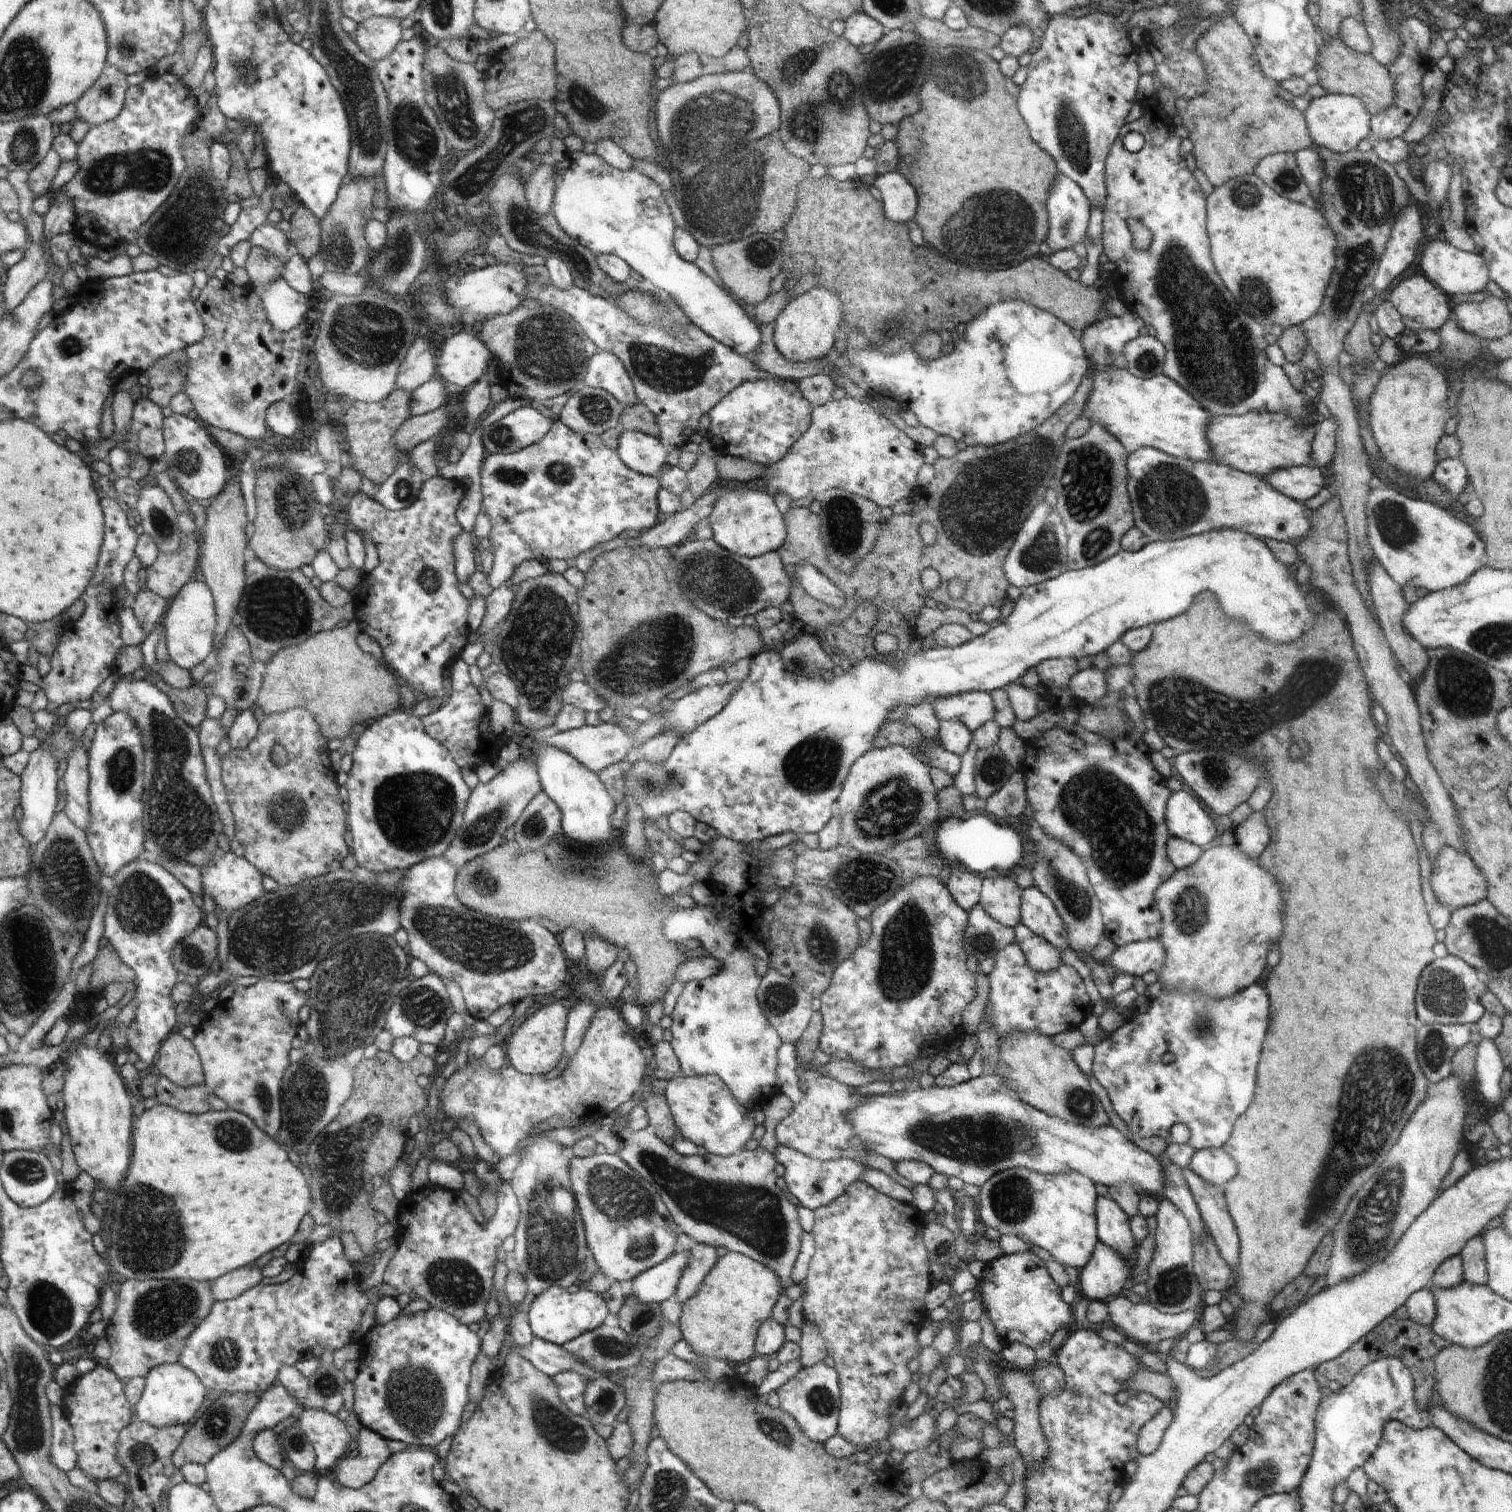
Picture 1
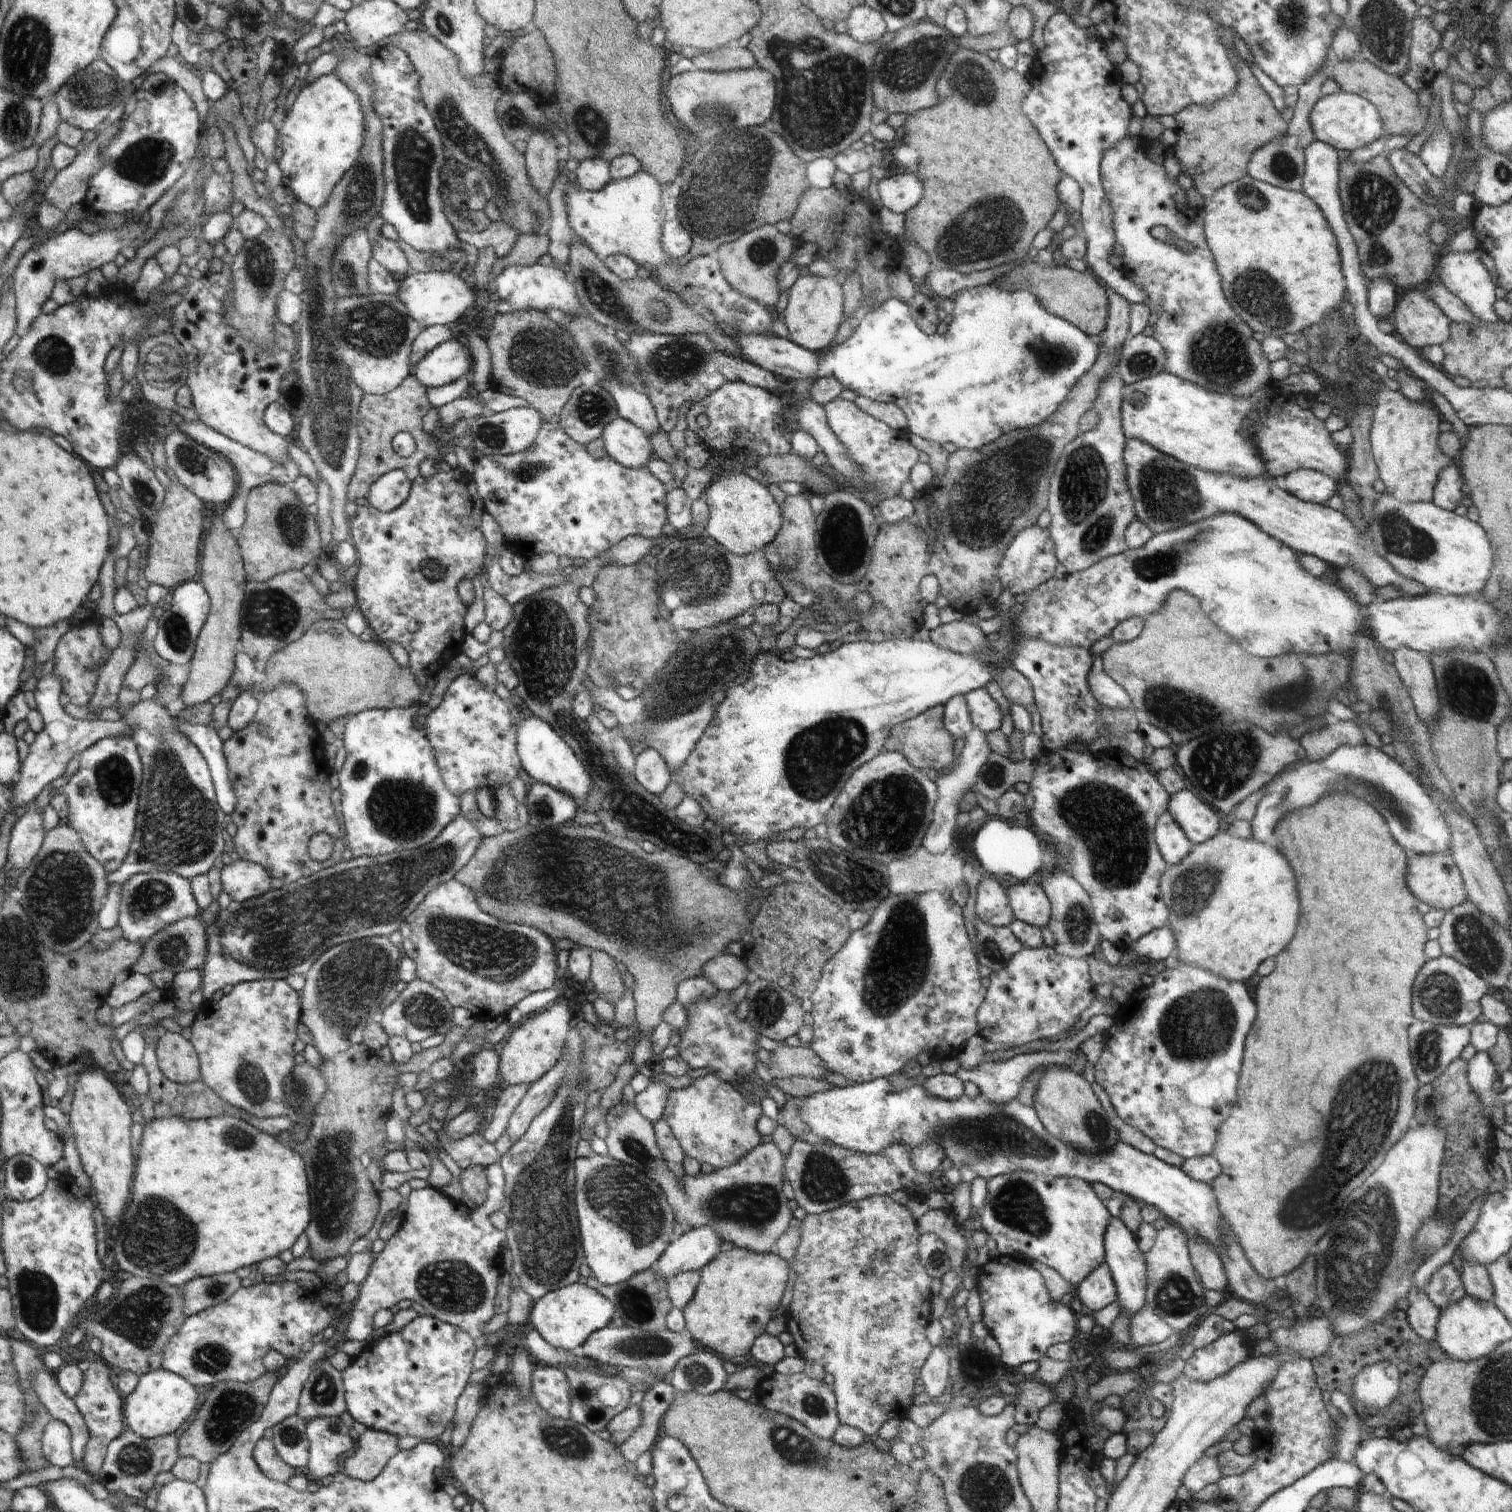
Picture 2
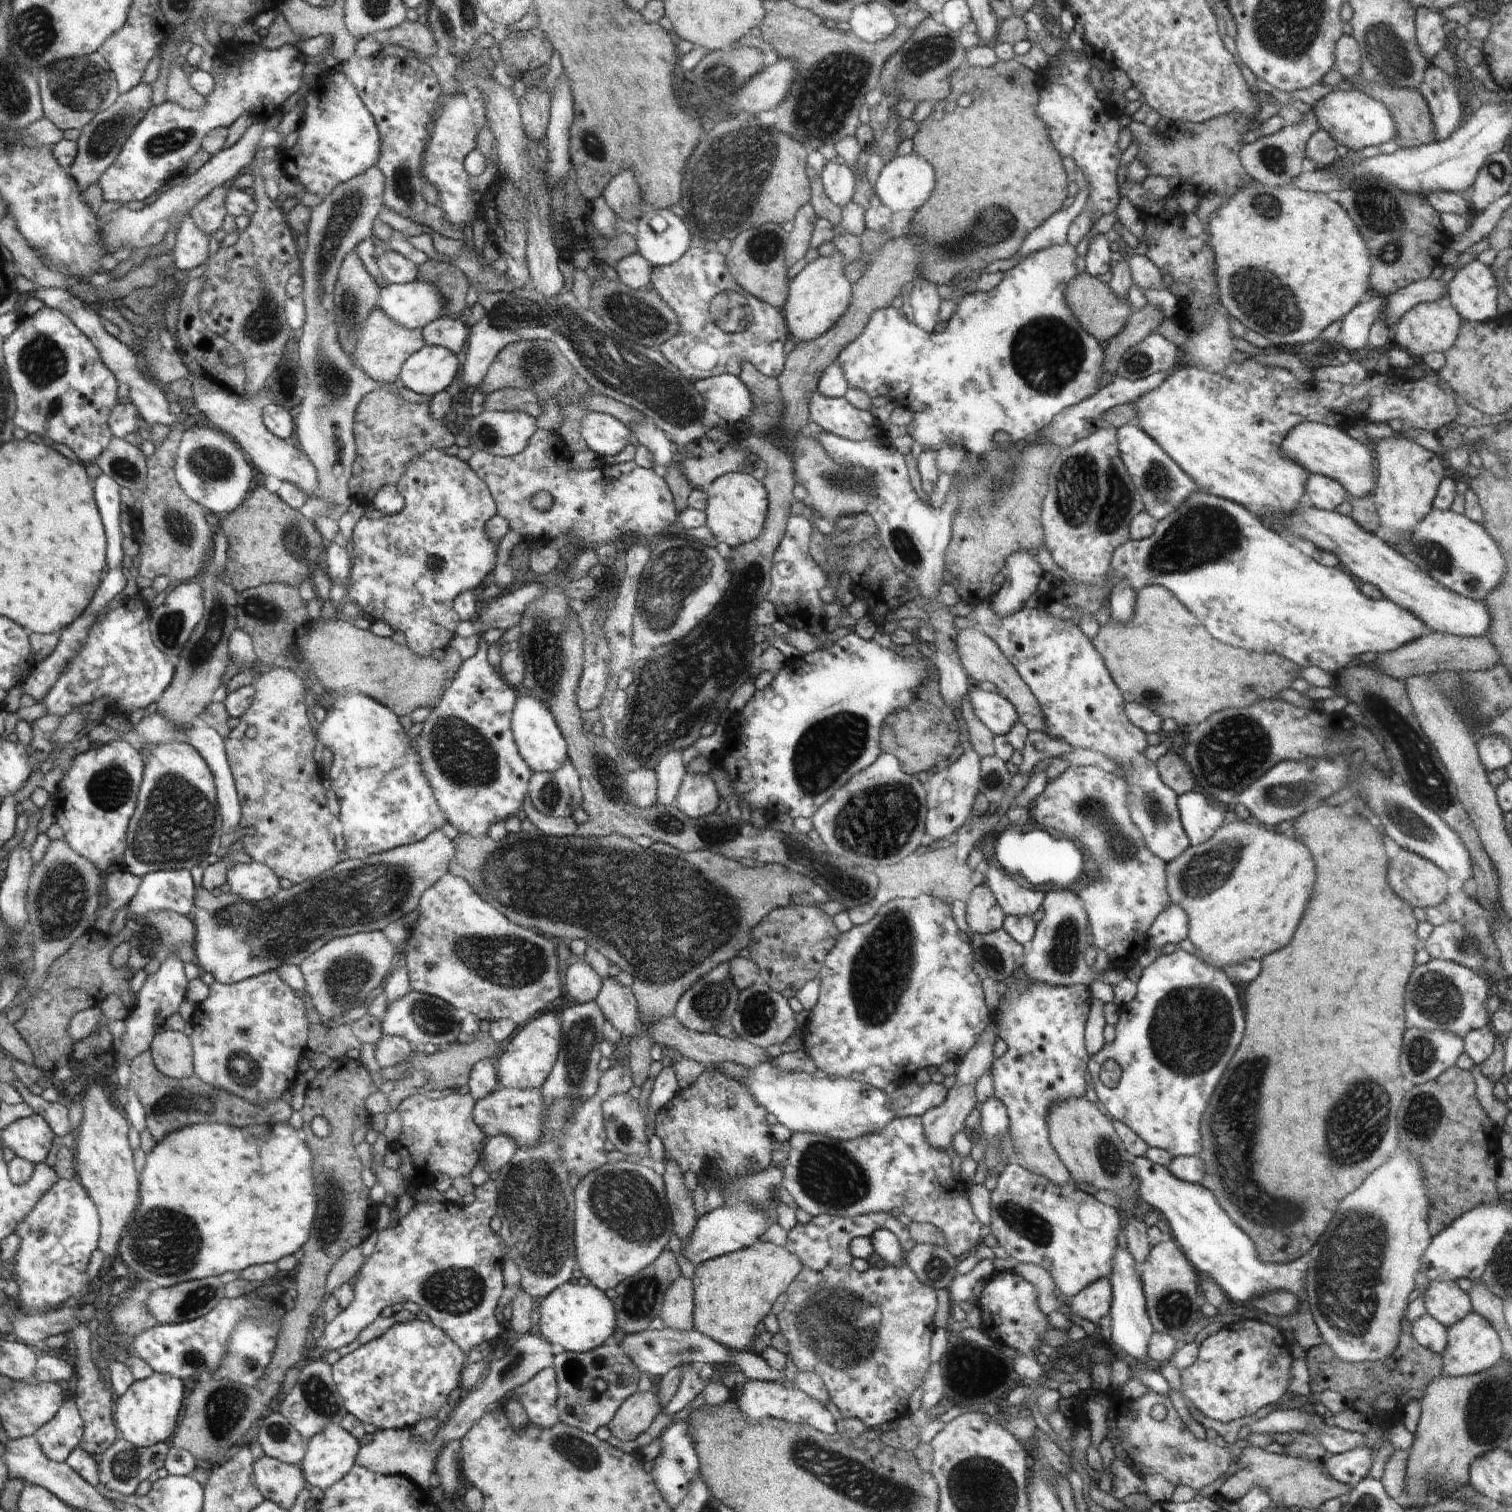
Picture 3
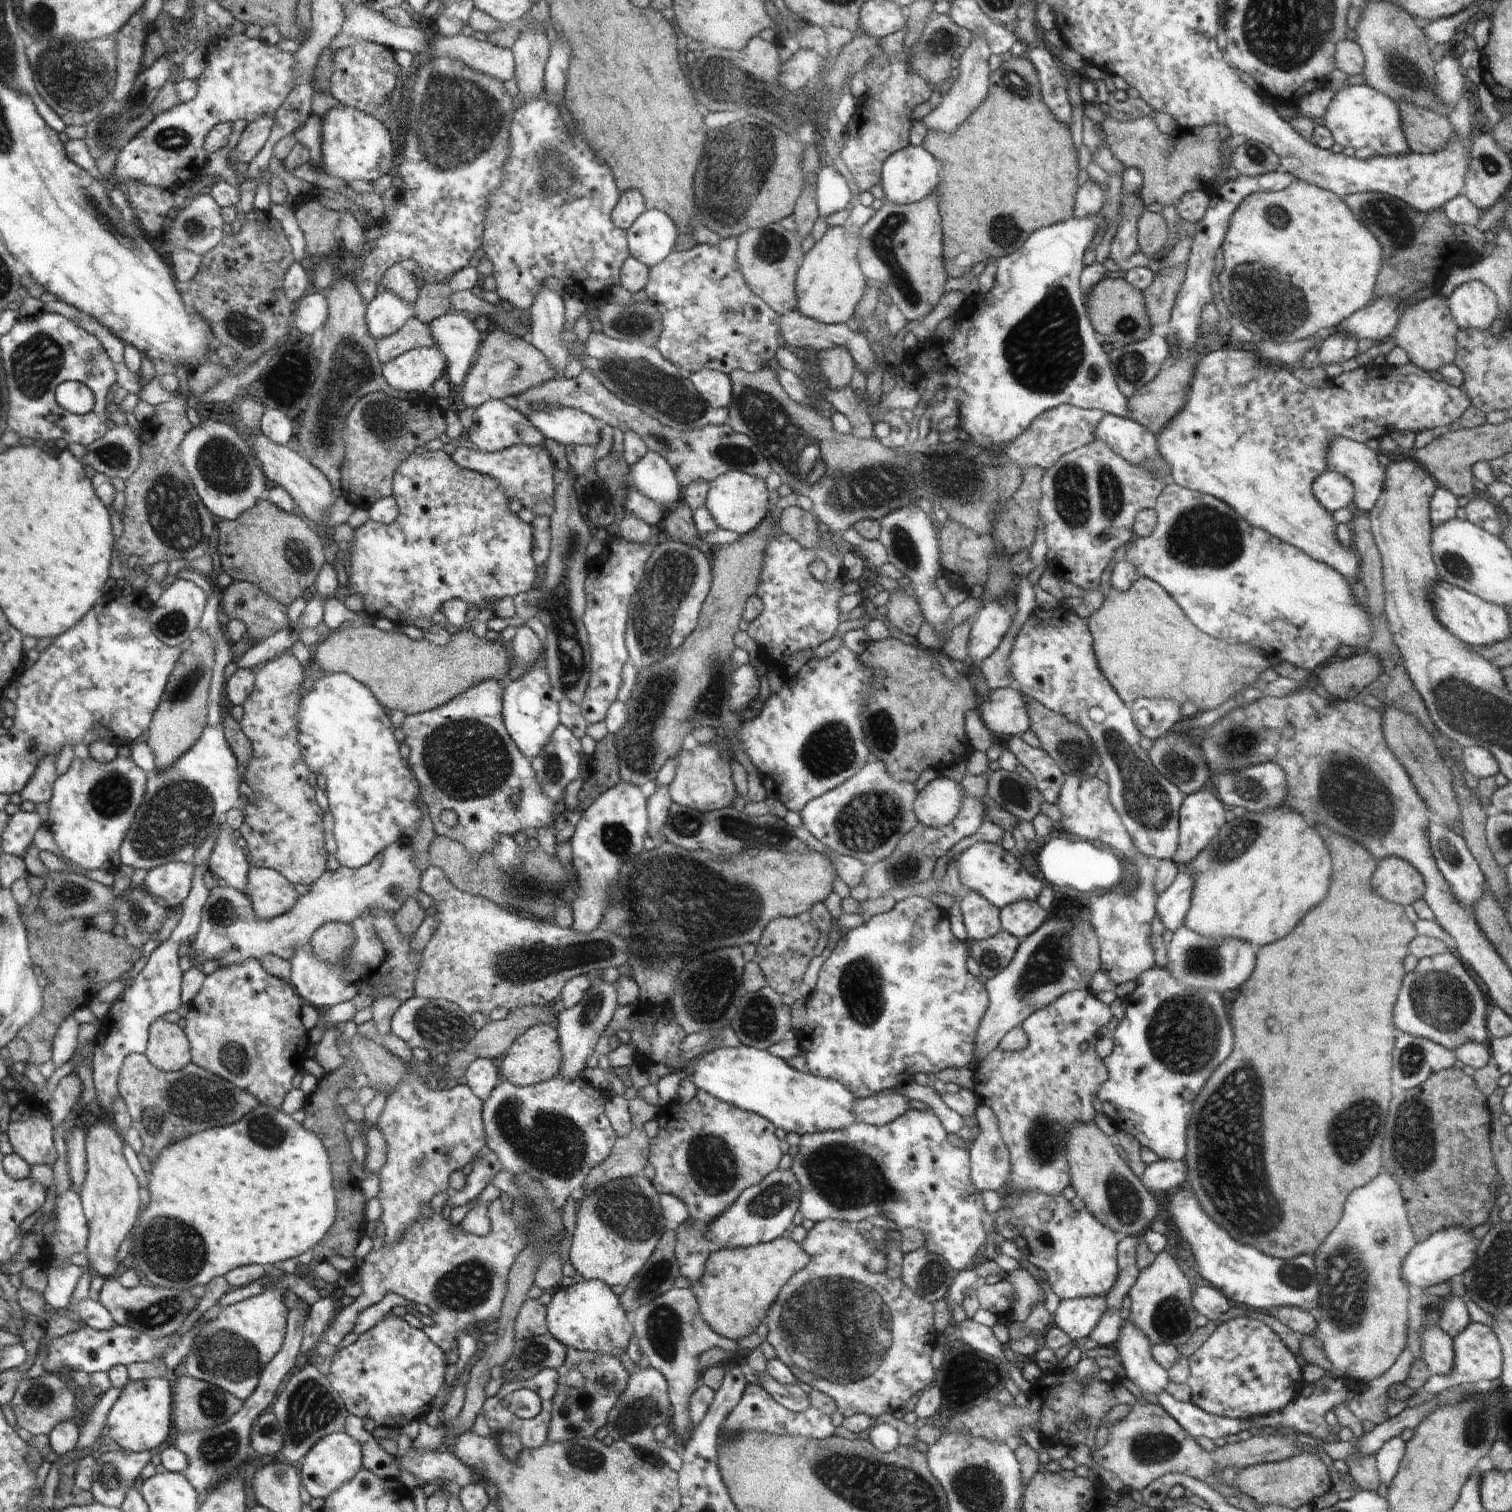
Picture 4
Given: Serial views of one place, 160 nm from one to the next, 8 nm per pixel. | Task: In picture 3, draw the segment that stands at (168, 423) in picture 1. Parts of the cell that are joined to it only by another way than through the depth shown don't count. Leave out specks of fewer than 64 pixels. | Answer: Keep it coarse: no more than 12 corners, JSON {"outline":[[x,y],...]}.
{"outline":[[184,430],[176,477],[221,517],[249,496],[253,468],[224,432]]}

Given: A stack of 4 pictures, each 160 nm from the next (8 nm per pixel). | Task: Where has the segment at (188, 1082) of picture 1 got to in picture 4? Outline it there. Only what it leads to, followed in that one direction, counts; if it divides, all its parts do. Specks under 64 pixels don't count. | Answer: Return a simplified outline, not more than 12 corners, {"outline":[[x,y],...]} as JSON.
{"outline":[[154,1021],[144,1054],[162,1071],[191,1061],[185,1031]]}

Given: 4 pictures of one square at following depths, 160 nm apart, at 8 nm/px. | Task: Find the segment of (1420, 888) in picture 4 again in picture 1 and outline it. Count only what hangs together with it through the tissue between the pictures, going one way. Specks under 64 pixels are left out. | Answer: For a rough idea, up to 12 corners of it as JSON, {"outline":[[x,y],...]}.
{"outline":[[1446,845],[1431,887],[1457,909],[1487,898],[1487,880],[1466,851]]}

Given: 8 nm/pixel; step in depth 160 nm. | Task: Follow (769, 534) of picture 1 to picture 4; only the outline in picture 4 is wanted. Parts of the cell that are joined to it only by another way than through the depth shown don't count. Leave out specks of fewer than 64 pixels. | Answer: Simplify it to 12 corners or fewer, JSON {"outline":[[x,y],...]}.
{"outline":[[742,471],[710,483],[705,506],[743,536],[768,516],[768,488]]}

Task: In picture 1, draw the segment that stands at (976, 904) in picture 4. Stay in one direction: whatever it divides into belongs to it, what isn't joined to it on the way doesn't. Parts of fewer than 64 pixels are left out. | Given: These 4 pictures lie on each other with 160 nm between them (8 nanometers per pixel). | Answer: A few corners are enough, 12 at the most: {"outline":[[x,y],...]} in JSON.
{"outline":[[1016,872],[982,879],[978,902],[1011,929],[1024,890]]}

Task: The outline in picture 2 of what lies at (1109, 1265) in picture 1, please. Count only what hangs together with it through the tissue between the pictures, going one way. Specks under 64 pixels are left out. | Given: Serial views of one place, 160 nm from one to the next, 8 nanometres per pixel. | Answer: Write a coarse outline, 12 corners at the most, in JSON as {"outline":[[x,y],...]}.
{"outline":[[1097,1266],[1075,1293],[1092,1314],[1117,1300],[1109,1266]]}

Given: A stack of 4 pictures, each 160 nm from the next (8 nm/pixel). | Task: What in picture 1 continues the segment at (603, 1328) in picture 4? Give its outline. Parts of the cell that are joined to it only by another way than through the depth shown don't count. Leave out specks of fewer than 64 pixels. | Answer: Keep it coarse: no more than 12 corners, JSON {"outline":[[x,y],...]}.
{"outline":[[553,1286],[527,1312],[534,1337],[562,1346],[608,1316],[594,1291]]}

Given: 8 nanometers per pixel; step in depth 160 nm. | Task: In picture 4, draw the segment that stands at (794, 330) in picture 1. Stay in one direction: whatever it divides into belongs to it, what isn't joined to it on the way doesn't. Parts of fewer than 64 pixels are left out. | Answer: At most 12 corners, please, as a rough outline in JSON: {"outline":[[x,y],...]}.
{"outline":[[835,226],[796,278],[805,317],[850,324],[866,292],[860,235]]}

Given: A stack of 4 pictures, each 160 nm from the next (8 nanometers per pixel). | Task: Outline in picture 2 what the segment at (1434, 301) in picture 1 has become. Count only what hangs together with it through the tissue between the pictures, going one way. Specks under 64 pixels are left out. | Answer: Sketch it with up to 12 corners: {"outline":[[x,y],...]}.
{"outline":[[1410,289],[1392,312],[1396,334],[1414,348],[1448,340],[1451,320]]}

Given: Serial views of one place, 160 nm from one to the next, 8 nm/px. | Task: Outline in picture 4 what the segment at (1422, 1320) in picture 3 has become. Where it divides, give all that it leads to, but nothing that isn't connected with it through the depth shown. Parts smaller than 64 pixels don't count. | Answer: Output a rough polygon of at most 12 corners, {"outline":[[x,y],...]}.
{"outline":[[1437,1324],[1421,1336],[1432,1375],[1449,1373],[1453,1338]]}

